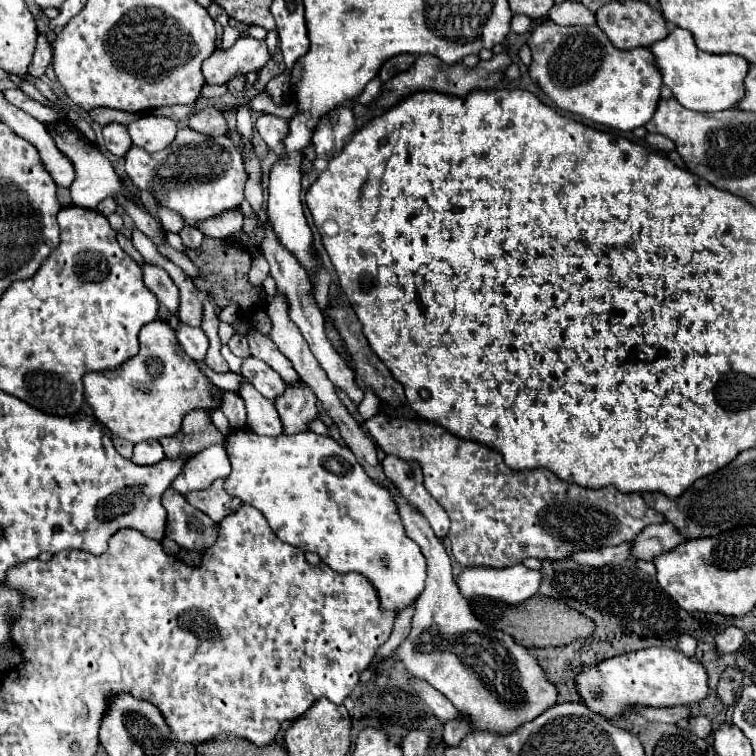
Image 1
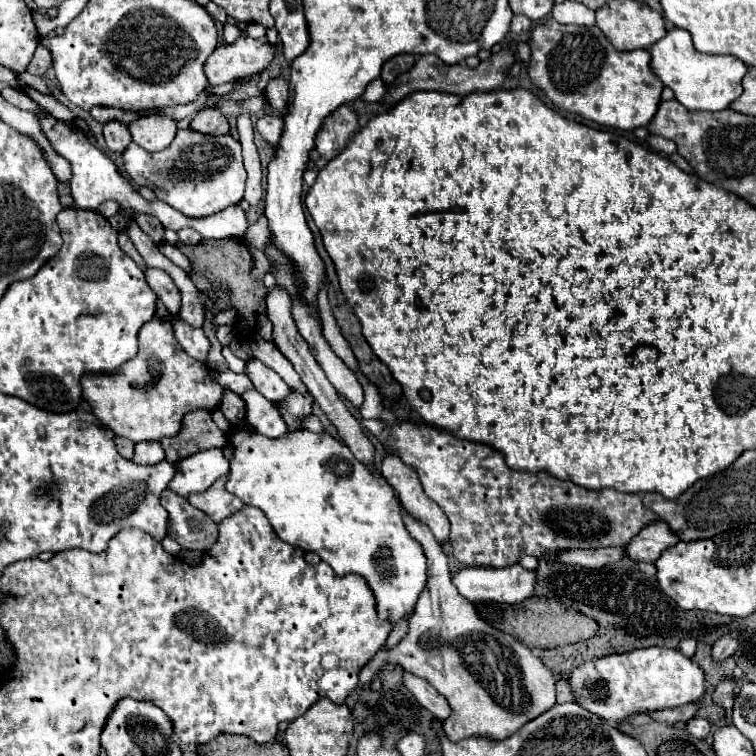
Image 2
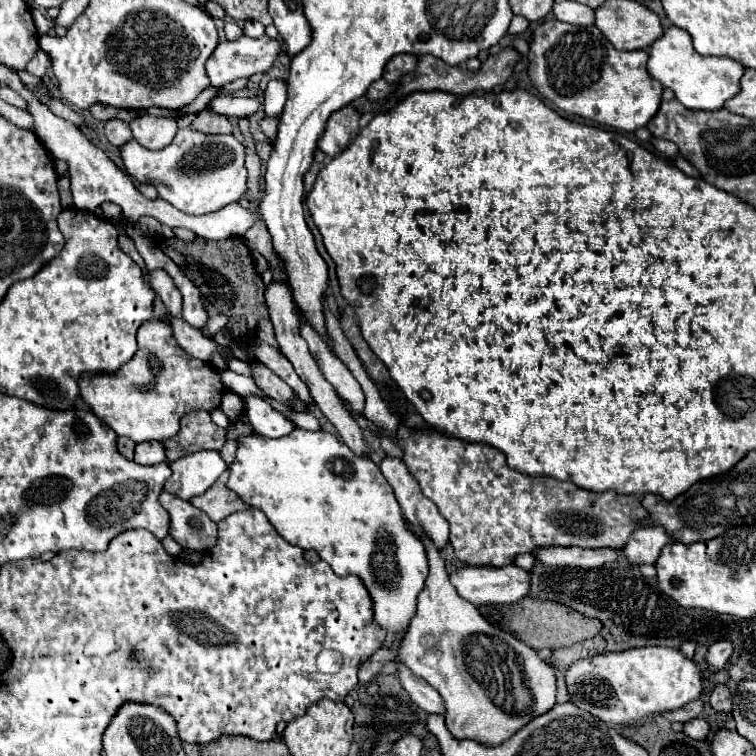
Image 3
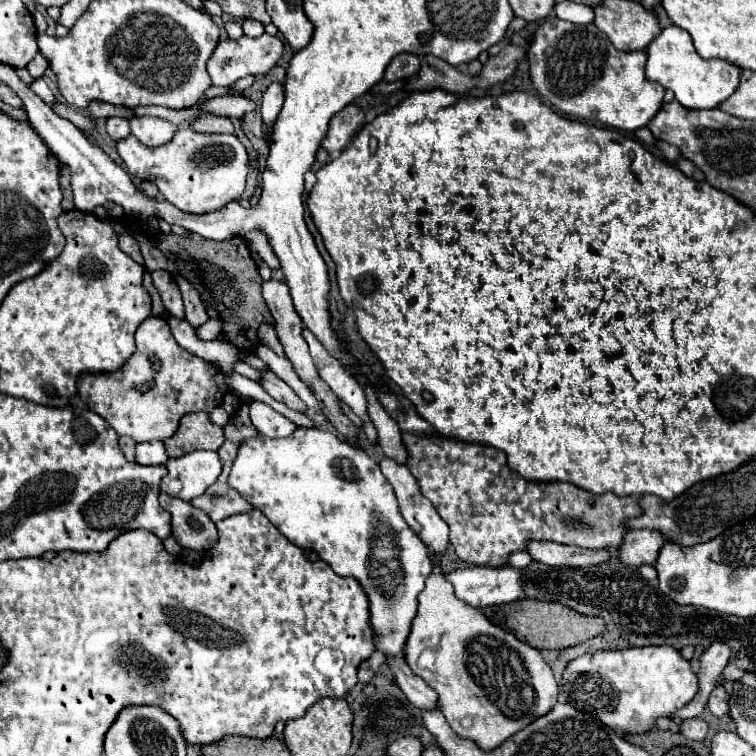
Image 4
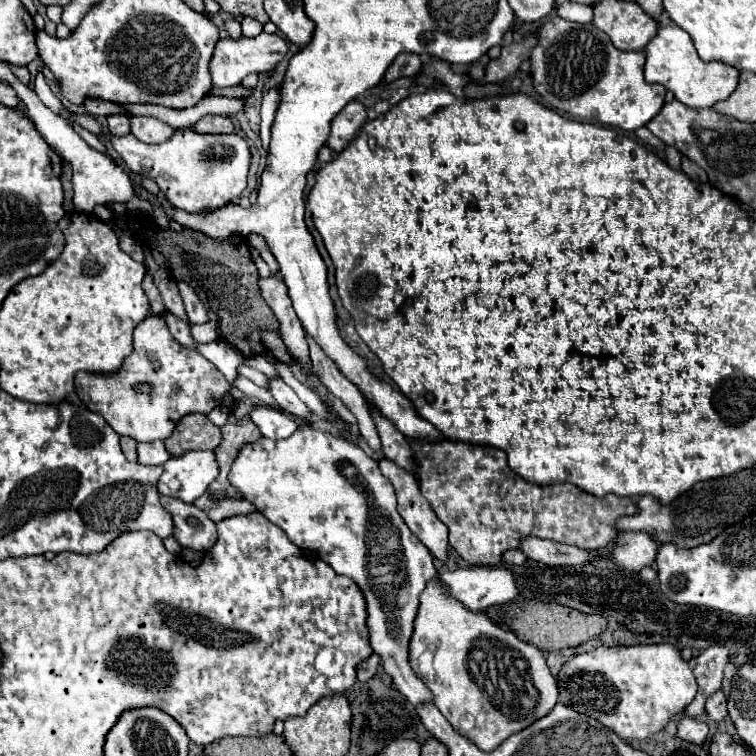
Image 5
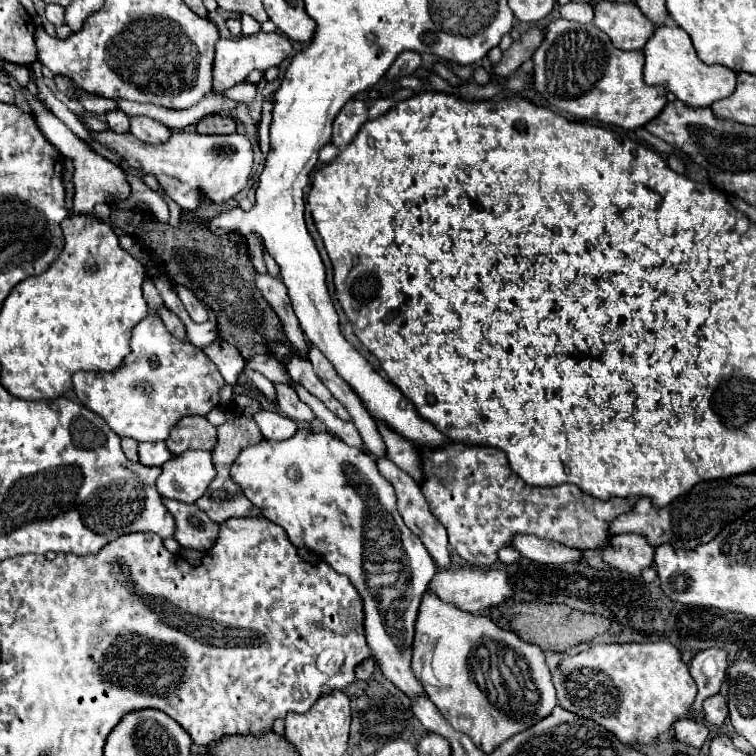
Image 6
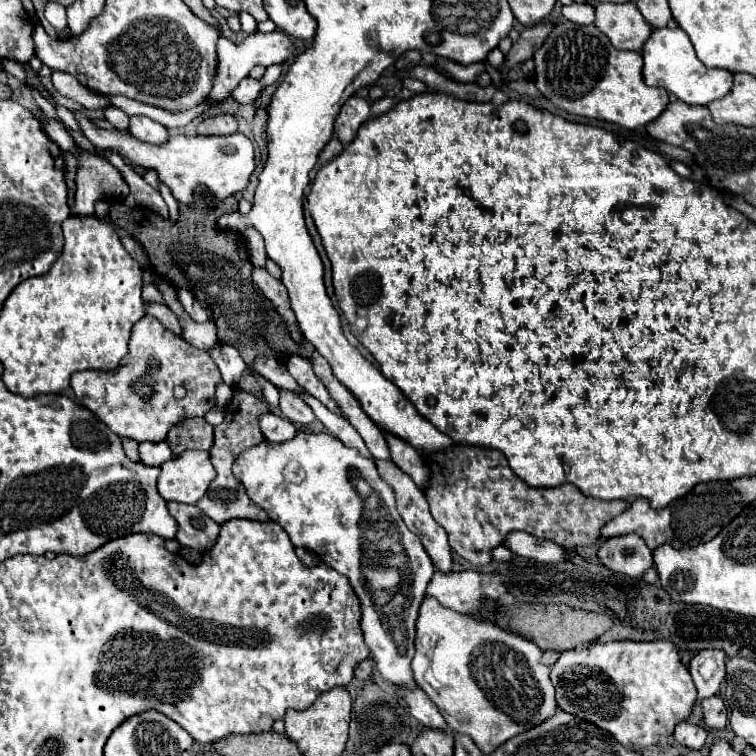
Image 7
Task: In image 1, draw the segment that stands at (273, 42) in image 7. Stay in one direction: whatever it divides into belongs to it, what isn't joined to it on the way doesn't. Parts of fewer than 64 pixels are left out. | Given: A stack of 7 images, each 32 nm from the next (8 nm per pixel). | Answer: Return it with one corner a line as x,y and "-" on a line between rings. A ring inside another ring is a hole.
250,36
238,38
230,50
216,50
202,64
202,74
206,84
226,84
234,72
260,70
268,62
270,54
266,42
254,40

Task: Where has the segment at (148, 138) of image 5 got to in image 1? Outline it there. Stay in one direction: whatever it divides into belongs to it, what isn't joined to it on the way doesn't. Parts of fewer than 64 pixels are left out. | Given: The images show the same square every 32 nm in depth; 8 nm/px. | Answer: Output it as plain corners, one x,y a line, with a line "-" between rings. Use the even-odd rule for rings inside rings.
140,116
132,124
128,124
128,134
134,146
144,148
146,152
158,152
168,148
176,136
176,122
164,116

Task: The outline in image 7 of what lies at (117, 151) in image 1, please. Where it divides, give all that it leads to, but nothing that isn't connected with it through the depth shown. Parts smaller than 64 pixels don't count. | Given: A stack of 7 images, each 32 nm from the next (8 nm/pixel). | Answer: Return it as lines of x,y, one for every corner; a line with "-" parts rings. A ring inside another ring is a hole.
106,108
104,110
104,116
106,120
116,128
116,130
126,130
128,128
128,116
126,112
118,110
118,108

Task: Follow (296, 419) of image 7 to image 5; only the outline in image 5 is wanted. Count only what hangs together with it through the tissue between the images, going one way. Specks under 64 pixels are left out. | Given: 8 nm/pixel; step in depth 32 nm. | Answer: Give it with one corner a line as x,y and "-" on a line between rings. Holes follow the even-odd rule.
270,378
268,380
268,392
272,394
272,398
288,412
292,412
298,418
310,418
310,408
306,408
306,404
302,404
302,400
296,396
296,392
284,384
280,378

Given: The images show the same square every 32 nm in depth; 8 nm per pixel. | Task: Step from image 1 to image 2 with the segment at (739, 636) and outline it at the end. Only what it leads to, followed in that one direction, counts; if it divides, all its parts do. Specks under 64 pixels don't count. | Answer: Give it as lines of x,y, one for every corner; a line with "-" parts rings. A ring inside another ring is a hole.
724,634
724,636
720,636
720,638
716,640
716,644
714,644
714,648
712,648
712,658
714,658
716,662
720,662
720,660
724,660
726,656
732,656
732,654
736,652
736,648
738,648
738,638
736,638
734,634

